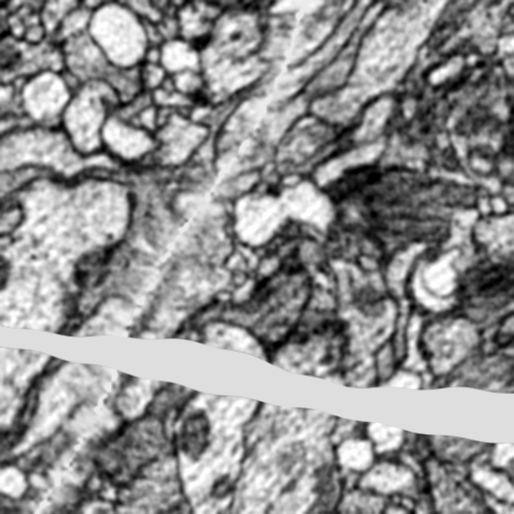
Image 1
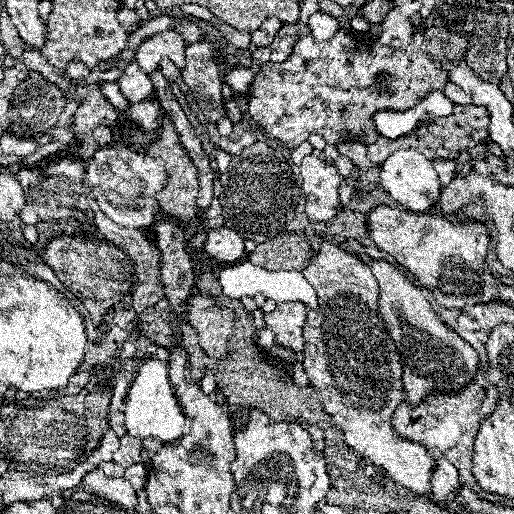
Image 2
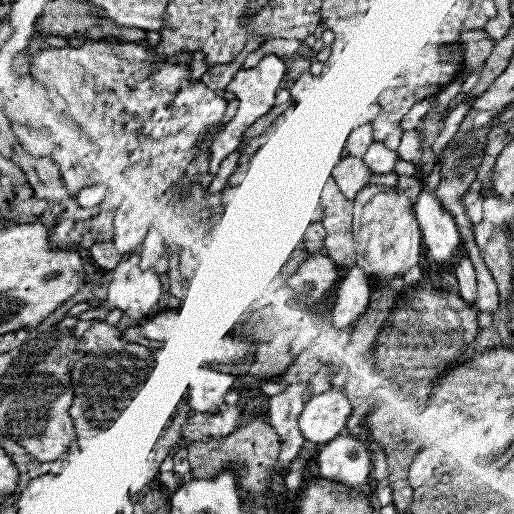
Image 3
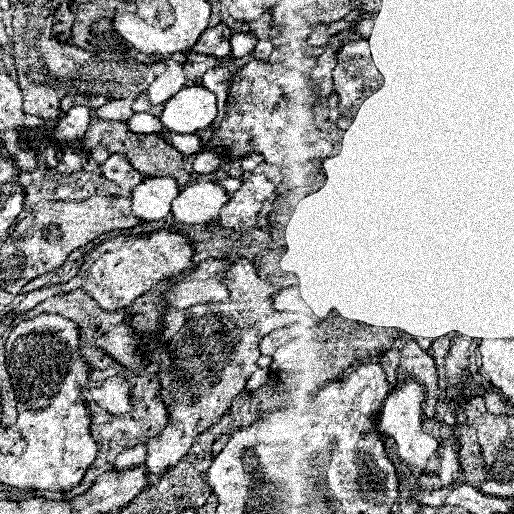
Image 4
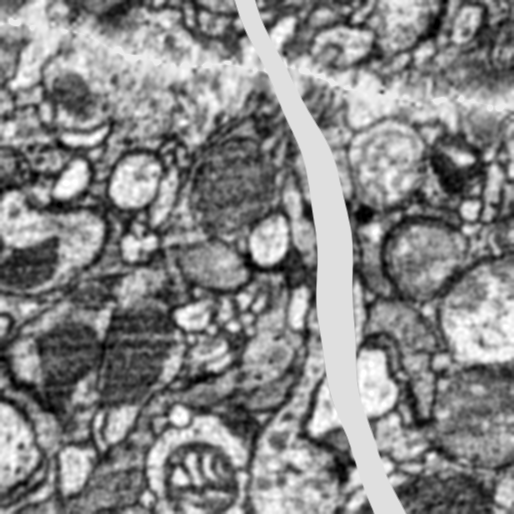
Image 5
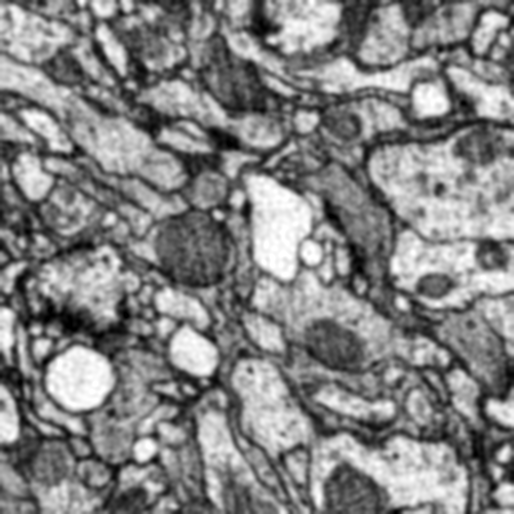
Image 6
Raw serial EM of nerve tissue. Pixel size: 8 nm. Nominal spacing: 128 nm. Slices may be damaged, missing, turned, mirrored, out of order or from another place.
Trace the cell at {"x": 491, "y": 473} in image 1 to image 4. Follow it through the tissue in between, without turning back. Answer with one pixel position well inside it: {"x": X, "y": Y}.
{"x": 468, "y": 497}

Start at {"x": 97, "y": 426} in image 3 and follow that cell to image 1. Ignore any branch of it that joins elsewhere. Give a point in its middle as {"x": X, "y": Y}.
{"x": 204, "y": 244}

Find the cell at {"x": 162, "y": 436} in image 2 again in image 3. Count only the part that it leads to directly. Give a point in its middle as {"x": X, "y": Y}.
{"x": 343, "y": 460}

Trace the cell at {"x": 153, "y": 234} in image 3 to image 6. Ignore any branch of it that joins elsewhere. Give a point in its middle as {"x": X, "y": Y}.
{"x": 170, "y": 301}

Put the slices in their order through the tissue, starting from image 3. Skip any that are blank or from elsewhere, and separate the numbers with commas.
3, 5, 2, 4, 6, 1

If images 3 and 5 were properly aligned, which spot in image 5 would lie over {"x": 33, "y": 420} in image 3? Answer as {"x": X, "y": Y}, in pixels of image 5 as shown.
{"x": 64, "y": 396}

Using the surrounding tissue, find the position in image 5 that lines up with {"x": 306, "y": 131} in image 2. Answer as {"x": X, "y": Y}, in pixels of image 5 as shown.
{"x": 183, "y": 124}

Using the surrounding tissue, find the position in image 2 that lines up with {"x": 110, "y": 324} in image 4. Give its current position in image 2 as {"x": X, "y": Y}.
{"x": 446, "y": 322}

